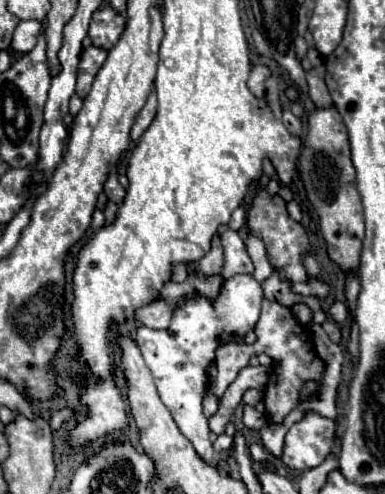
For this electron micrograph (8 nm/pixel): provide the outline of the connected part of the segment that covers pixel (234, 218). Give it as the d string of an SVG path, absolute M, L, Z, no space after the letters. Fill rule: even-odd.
M241 203L241 207L237 207L231 215L231 221L229 221L229 229L233 231L239 231L245 223L245 203Z

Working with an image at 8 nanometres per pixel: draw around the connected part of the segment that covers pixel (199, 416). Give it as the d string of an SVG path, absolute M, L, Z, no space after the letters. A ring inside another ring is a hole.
M235 275L231 279L227 279L219 291L219 299L215 303L209 303L205 297L193 295L189 297L173 315L171 325L167 331L155 331L149 327L139 327L137 329L137 347L143 353L143 359L147 363L147 367L151 369L153 377L155 377L155 385L159 391L159 397L163 401L163 405L169 409L169 413L173 415L173 421L177 423L179 431L193 443L197 455L207 463L207 465L215 465L213 461L213 445L209 441L209 427L207 427L207 419L201 411L201 401L203 401L203 393L207 389L207 365L215 359L215 349L219 347L219 343L227 343L227 341L241 341L243 335L247 331L251 331L259 319L259 311L261 311L261 301L263 301L263 289L261 285L253 279L253 275Z

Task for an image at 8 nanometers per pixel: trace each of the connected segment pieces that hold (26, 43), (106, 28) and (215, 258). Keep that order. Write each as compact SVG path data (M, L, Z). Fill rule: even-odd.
M21 21L13 33L11 49L15 53L29 53L37 43L37 33L41 31L39 21Z
M111 7L105 9L97 9L93 13L91 19L91 27L89 27L89 37L93 41L95 47L109 51L121 37L125 27L125 17L117 15Z
M219 235L213 237L213 243L211 243L211 251L201 257L201 261L197 263L197 271L201 277L211 277L211 275L219 275L223 271L223 247L221 247L221 239Z

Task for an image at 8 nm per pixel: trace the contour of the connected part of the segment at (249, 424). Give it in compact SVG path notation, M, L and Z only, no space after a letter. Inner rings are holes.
M245 404L243 406L242 422L247 428L260 431L266 420L264 415L260 413L256 408Z

